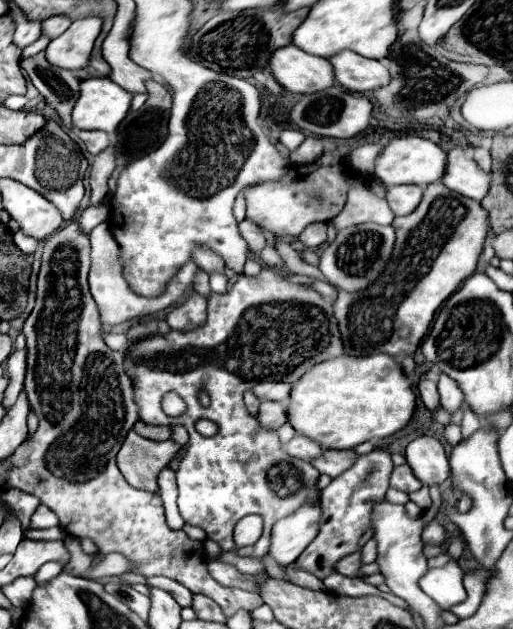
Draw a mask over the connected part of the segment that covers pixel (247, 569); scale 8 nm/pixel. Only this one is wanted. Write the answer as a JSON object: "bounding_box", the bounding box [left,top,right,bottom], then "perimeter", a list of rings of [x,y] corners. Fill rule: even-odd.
{"bounding_box":[218,551,266,575],"perimeter":[[[232,551],[222,553],[218,559],[222,559],[222,561],[226,561],[226,563],[236,565],[242,573],[250,573],[250,575],[266,573],[266,569],[264,569],[264,565],[262,565],[262,561],[260,561],[260,559],[252,559],[252,557],[238,557],[238,555],[236,555],[236,553],[232,553]]]}

